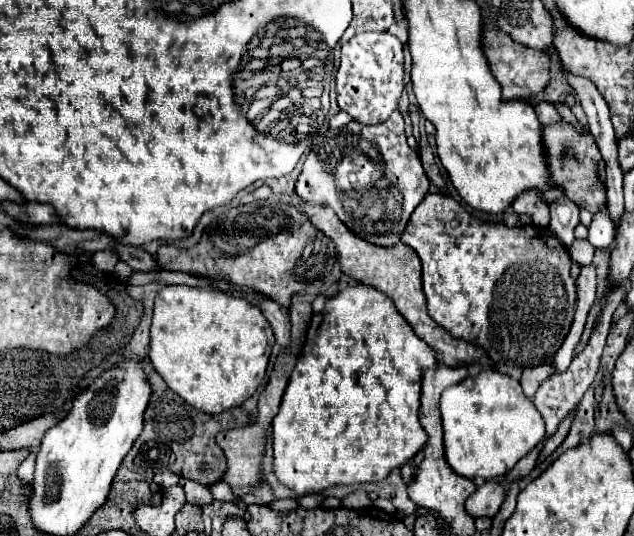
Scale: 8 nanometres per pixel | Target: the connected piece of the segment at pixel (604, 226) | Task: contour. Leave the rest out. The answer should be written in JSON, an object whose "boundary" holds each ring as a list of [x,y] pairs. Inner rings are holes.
{"boundary":[[[604,205],[594,213],[588,241],[592,243],[594,249],[610,249],[614,243],[614,233],[616,233],[614,221],[608,213],[608,205]]]}

